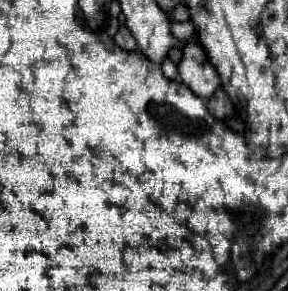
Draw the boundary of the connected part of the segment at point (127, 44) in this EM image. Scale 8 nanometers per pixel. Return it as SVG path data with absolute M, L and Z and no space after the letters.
M117 32L115 34L115 44L123 50L135 50L135 40L133 40L131 32Z

